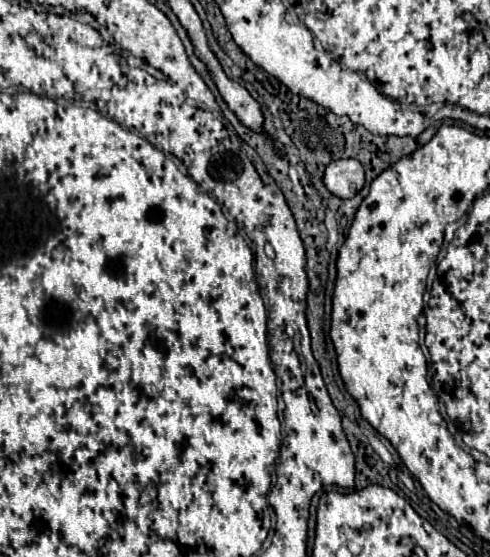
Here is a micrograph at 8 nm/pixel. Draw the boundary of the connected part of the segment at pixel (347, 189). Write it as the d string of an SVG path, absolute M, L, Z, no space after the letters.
M341 159L333 161L325 169L325 187L339 199L355 197L365 185L365 171L359 161L355 159Z

